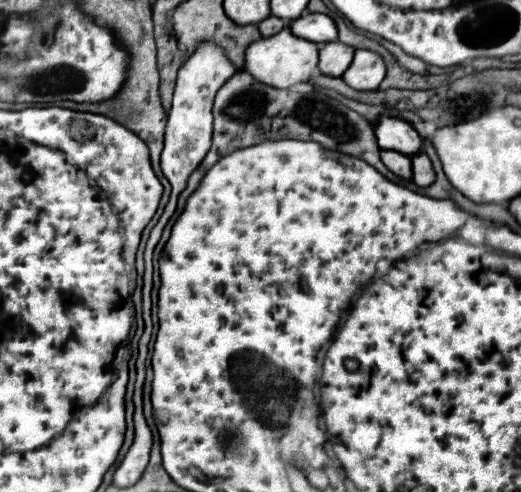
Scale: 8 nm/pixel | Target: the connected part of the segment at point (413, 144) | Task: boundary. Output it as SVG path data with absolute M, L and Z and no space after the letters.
M383 116L381 120L377 120L375 136L381 150L395 150L405 156L415 156L423 150L421 136L411 128L411 124L399 118Z

